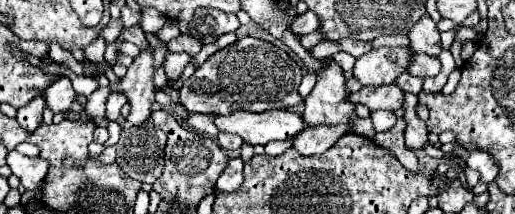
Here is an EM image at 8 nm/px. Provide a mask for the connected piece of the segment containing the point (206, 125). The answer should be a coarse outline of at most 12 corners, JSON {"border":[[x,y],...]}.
{"border":[[189,115],[185,121],[195,133],[217,137],[219,129],[211,115]]}

